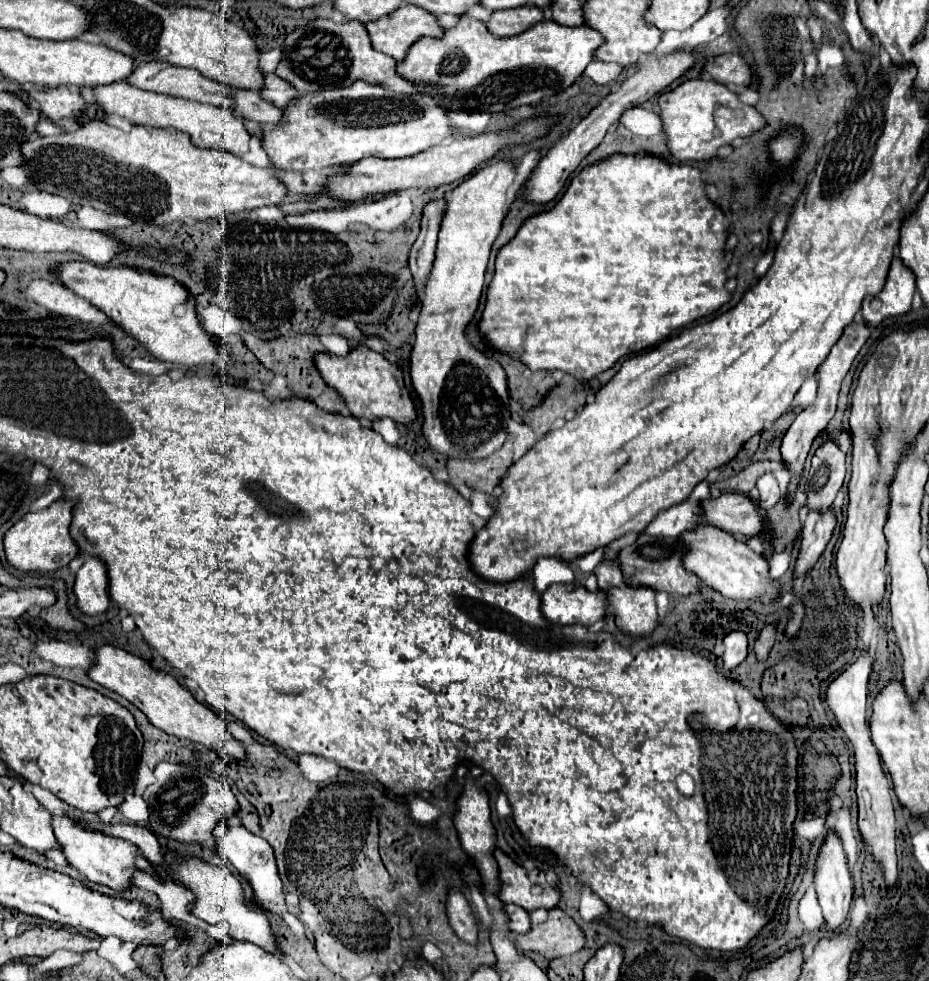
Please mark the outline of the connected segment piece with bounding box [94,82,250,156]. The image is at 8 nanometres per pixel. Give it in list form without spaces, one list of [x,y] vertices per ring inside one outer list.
[[[114,82],[108,86],[98,86],[98,88],[94,88],[94,94],[96,94],[98,106],[104,112],[124,116],[134,124],[148,124],[152,128],[172,126],[180,132],[190,134],[192,144],[196,144],[200,148],[220,148],[220,150],[238,156],[248,152],[250,132],[244,128],[242,120],[236,118],[226,108],[216,108],[212,104],[200,104],[200,102],[190,102],[190,100],[176,98],[176,96],[164,96],[164,94],[140,90],[140,88],[130,86],[128,82]]]

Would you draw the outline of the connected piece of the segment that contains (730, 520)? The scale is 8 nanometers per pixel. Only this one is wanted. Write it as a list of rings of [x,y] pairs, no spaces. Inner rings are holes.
[[[724,492],[718,498],[708,498],[708,500],[704,500],[702,510],[704,510],[706,520],[712,526],[726,530],[730,534],[742,534],[744,538],[752,538],[764,530],[764,518],[760,514],[760,510],[756,508],[756,504],[748,496],[744,496],[740,492]]]

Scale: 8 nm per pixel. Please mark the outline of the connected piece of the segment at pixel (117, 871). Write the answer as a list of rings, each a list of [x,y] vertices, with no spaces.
[[[54,816],[52,826],[54,826],[56,838],[58,838],[58,842],[62,846],[62,852],[68,858],[68,862],[80,874],[84,874],[90,882],[104,884],[112,890],[128,890],[134,884],[134,876],[138,872],[136,856],[140,856],[140,850],[134,848],[134,844],[128,844],[124,840],[106,836],[102,832],[84,830],[78,822],[68,820],[66,816]]]

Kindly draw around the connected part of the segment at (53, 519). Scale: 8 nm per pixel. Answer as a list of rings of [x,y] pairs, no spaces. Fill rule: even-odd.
[[[56,500],[48,508],[40,512],[26,514],[20,522],[16,522],[4,536],[4,552],[8,562],[18,570],[38,570],[38,572],[50,572],[58,570],[62,566],[68,566],[72,558],[78,556],[78,546],[70,536],[70,520],[72,520],[72,500]]]

